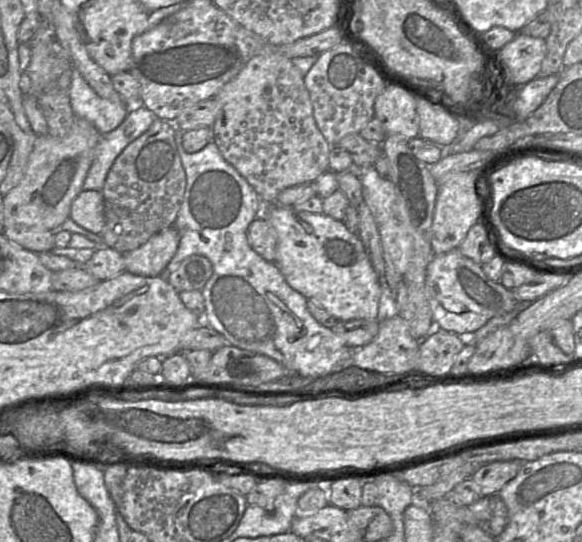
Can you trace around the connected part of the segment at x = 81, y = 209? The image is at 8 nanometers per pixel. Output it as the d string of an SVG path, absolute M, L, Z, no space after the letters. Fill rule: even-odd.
M83 190L74 199L69 218L94 234L101 234L105 226L105 206L101 191Z

